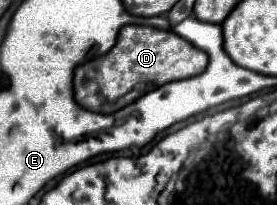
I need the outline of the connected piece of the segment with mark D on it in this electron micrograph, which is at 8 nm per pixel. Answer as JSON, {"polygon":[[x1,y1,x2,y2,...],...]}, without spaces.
{"polygon":[[130,24,120,30,118,42,110,52,74,70,74,98,84,110,112,114,166,82,184,80,204,72,206,64,206,52,198,50,172,30]]}

